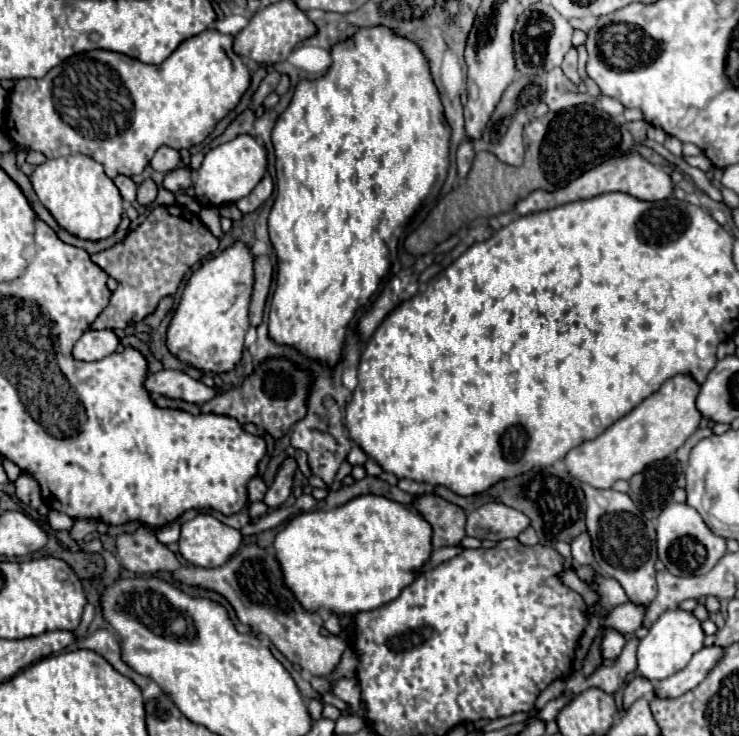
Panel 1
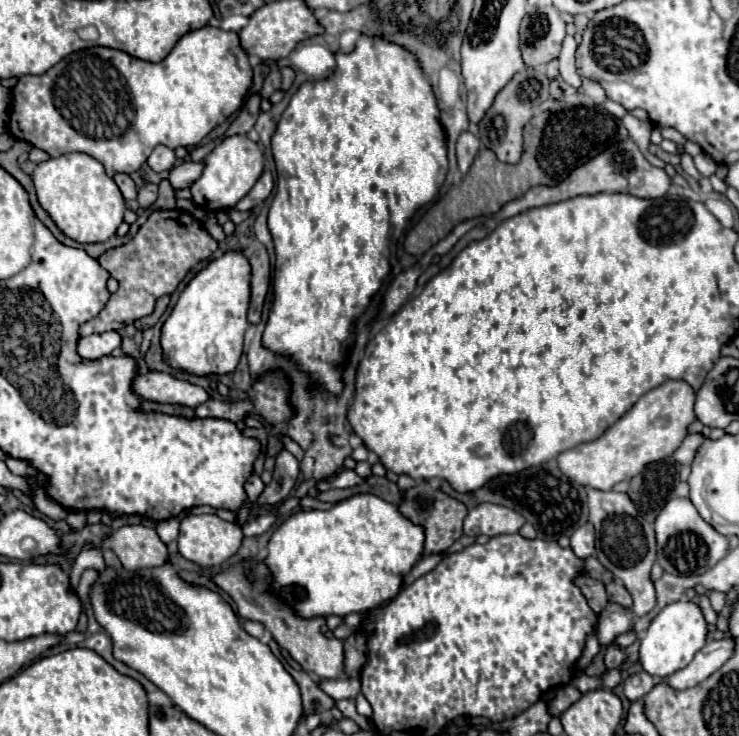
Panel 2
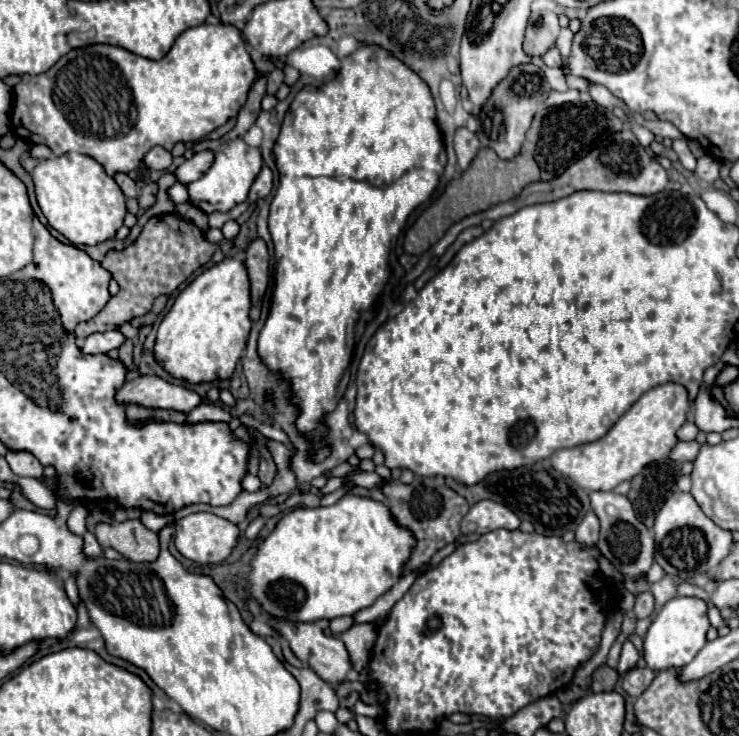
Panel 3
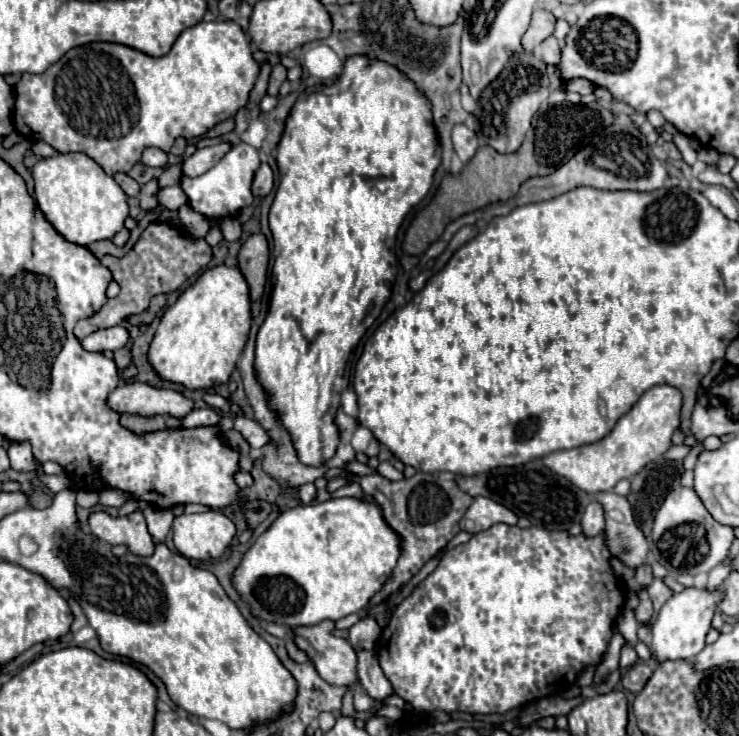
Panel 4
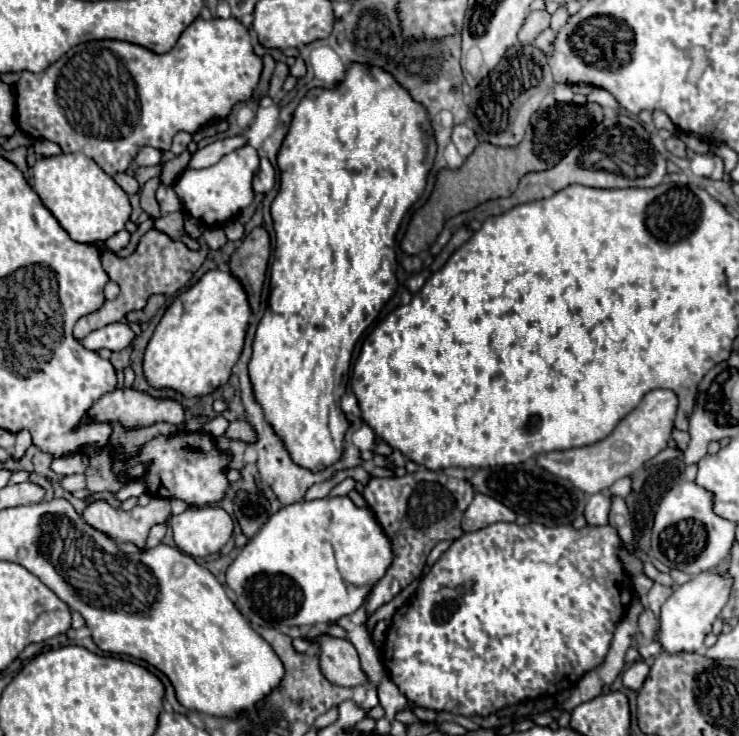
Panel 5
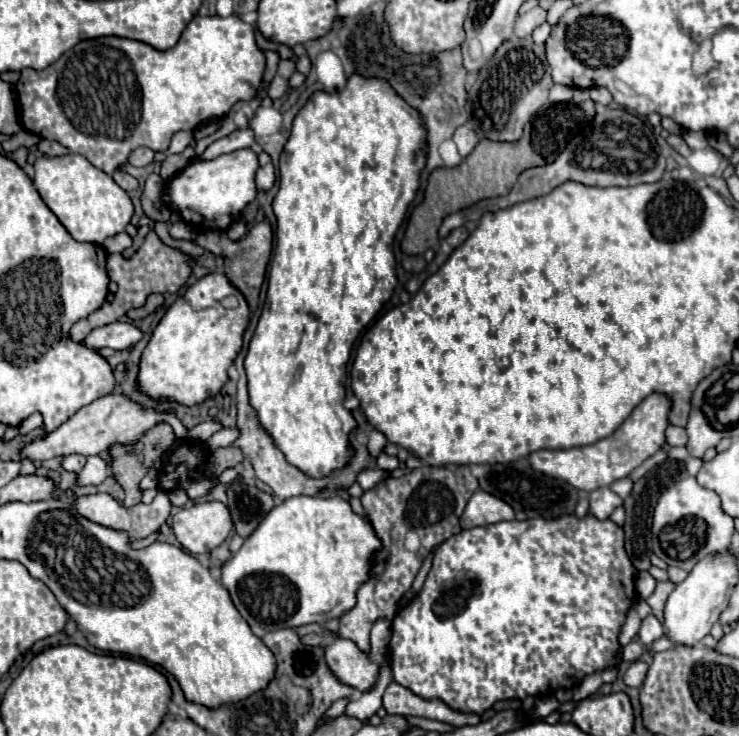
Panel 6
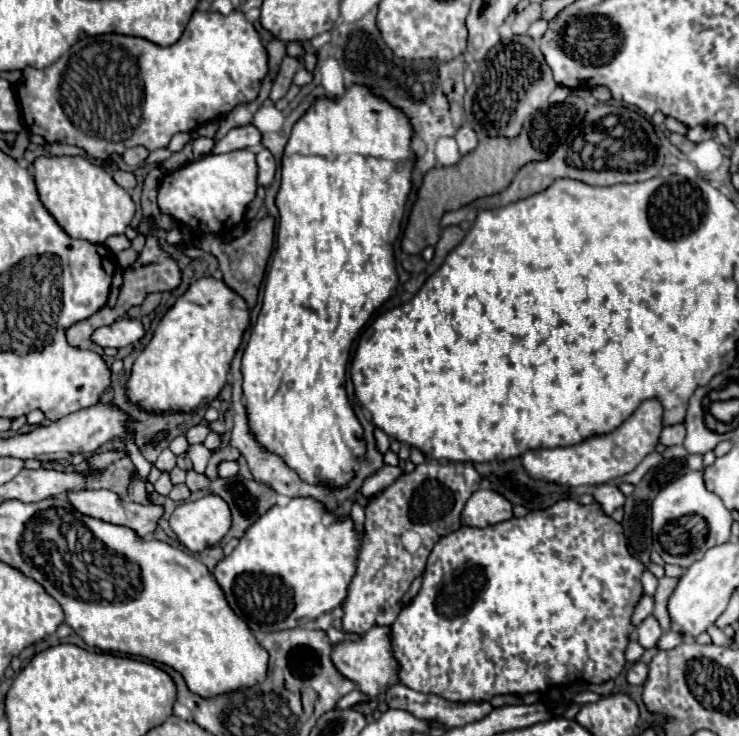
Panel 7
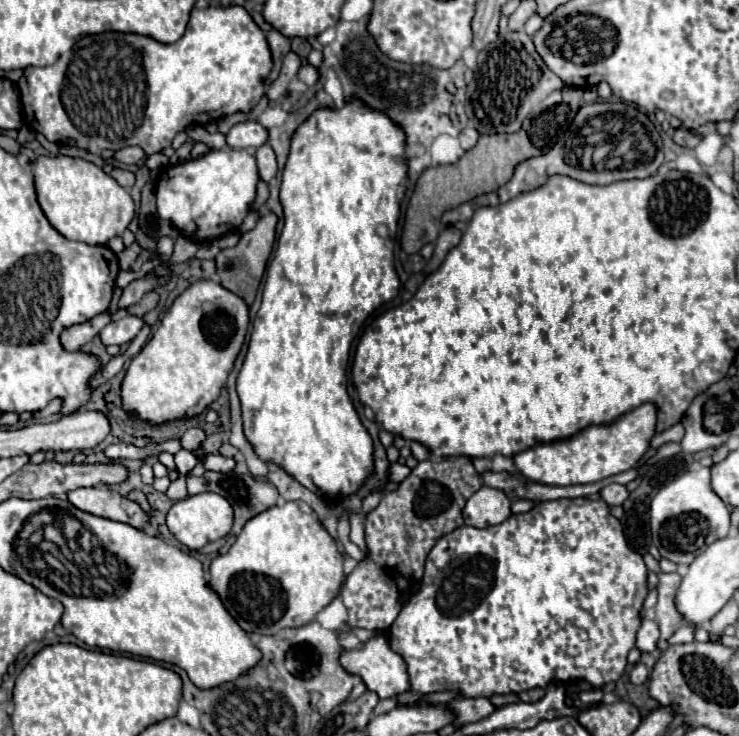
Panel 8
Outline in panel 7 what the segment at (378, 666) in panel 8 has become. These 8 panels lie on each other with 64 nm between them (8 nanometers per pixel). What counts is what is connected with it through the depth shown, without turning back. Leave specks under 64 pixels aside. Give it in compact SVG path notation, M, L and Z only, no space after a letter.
M376 626L372 628L368 634L364 634L364 638L360 642L340 642L334 646L332 650L332 662L334 666L346 676L350 678L352 682L358 684L358 688L376 698L376 696L382 696L390 686L398 684L400 678L398 678L398 662L396 658L392 656L392 650L390 650L390 630L384 628L384 626Z

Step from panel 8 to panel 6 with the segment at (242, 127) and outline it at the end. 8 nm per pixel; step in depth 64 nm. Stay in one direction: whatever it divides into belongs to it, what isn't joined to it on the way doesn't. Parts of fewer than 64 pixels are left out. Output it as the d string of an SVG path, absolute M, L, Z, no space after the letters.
M252 128L234 130L232 134L228 134L228 136L216 140L214 144L210 144L200 158L202 160L212 160L212 158L216 158L220 154L226 154L226 152L234 152L234 150L240 150L240 148L250 148L254 142L256 142L256 138L254 138Z

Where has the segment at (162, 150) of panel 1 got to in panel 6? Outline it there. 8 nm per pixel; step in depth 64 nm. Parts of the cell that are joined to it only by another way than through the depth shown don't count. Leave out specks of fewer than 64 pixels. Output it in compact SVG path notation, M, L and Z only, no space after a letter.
M136 148L130 156L128 156L128 164L132 164L132 166L146 166L146 164L150 164L154 160L154 152L150 150L150 148Z

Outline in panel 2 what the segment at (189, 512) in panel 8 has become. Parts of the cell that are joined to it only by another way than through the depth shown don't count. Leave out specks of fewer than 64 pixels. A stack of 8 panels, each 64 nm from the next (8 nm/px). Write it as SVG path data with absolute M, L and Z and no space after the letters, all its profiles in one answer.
M192 514L180 522L178 550L186 560L196 562L200 566L224 564L230 556L234 556L238 552L240 542L242 542L242 528L234 522L226 522L226 520L218 518L216 514Z

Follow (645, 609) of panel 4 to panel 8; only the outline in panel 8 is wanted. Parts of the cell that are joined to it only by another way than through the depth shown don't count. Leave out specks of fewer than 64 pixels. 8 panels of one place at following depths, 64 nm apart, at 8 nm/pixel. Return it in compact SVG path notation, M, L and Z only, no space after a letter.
M644 618L644 620L642 620L642 626L640 626L640 630L638 630L638 636L636 636L636 648L638 648L640 652L652 652L652 650L656 650L658 638L660 638L658 624L656 624L654 620Z

